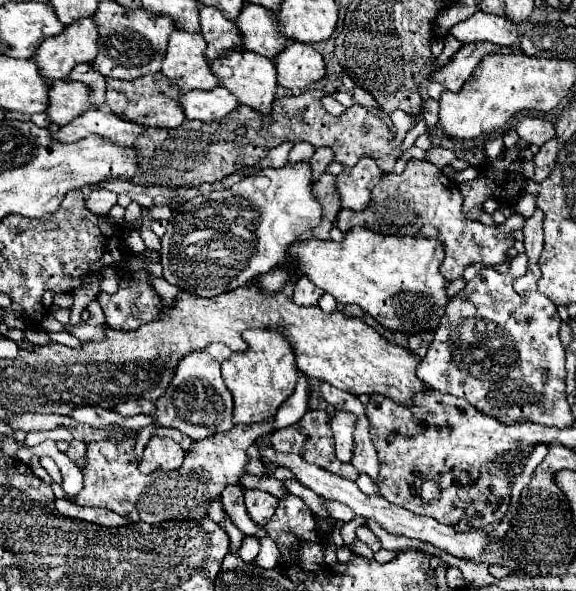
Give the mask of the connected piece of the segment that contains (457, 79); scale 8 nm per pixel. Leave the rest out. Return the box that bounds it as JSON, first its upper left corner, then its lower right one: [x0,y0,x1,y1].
[432,41,512,91]

